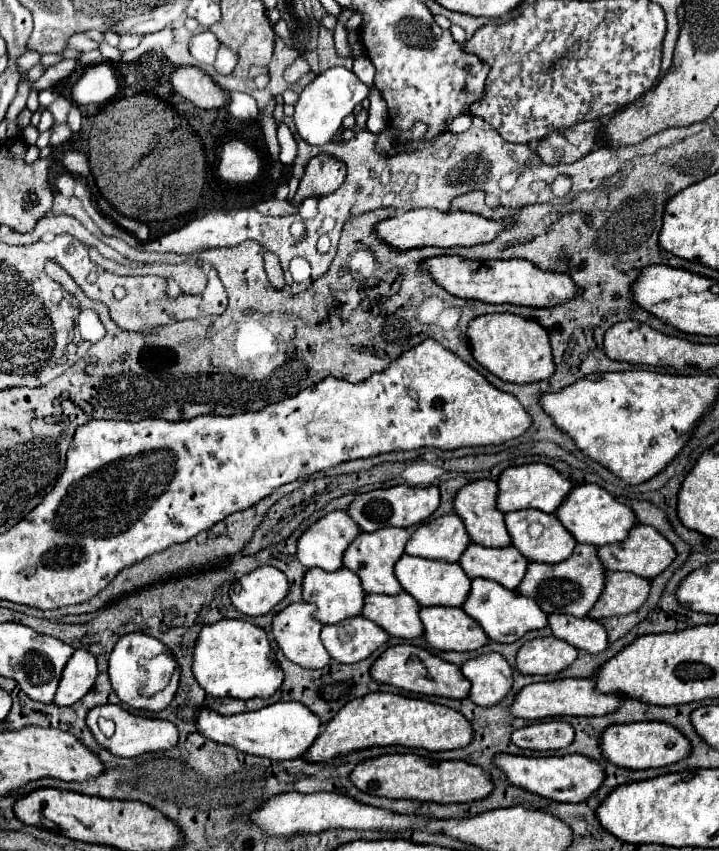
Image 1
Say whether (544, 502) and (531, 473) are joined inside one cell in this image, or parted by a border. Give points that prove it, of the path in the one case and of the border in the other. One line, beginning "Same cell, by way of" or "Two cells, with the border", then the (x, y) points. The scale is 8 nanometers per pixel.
Same cell, by way of (533, 491)

